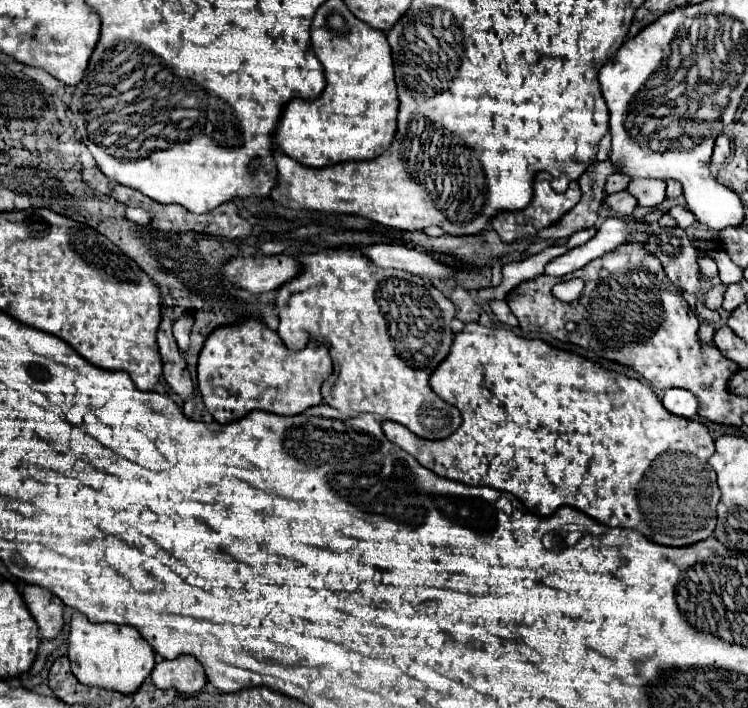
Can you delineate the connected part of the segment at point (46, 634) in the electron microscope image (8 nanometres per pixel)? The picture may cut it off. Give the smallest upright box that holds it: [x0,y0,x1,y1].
[22,584,64,640]

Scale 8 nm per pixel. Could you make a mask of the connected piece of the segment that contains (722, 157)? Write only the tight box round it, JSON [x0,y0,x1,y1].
[712,134,730,164]

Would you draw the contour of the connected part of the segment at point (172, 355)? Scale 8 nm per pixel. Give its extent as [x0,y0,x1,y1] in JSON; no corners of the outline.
[158,316,194,400]

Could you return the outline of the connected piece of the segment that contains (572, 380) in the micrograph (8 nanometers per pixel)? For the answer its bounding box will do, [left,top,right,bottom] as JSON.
[382,324,720,548]

